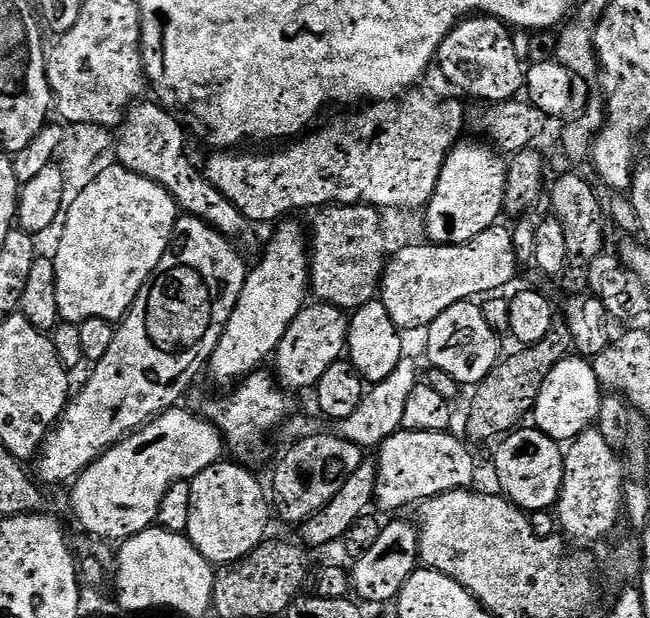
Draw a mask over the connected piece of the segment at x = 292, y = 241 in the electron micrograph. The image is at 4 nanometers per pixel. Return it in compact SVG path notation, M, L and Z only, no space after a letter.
M288 218L275 225L276 233L272 236L272 241L264 248L264 257L260 260L260 265L253 267L248 273L246 282L242 286L242 294L238 298L238 306L230 314L230 322L218 338L218 346L214 350L211 360L206 368L212 371L212 380L216 384L235 385L254 371L261 367L264 359L271 357L276 351L276 347L282 342L290 322L305 307L310 296L310 240L306 235L306 228L300 224L295 224L295 219Z

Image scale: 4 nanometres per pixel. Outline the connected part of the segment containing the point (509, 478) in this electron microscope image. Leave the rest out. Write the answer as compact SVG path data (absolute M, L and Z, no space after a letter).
M535 426L517 427L515 430L507 433L499 441L496 448L496 480L500 483L499 491L505 497L512 501L517 508L525 513L544 512L555 505L557 498L562 490L562 478L564 477L564 452L557 441L552 440L546 433L540 431Z

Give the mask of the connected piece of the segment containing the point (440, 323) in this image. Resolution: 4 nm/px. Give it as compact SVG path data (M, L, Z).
M476 302L450 306L427 327L426 335L429 360L427 363L438 370L446 370L446 374L450 374L450 378L457 380L462 386L481 384L502 359L501 337L488 325L483 307Z

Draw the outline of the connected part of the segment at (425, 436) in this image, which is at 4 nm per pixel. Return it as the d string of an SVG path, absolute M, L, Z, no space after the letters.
M451 431L446 432L405 432L394 433L386 442L380 445L378 455L375 457L377 468L377 486L375 494L375 507L385 508L388 514L396 514L399 508L407 504L419 505L421 500L429 500L441 496L443 492L459 492L473 487L472 479L476 476L476 460L468 453L468 448L452 436Z

